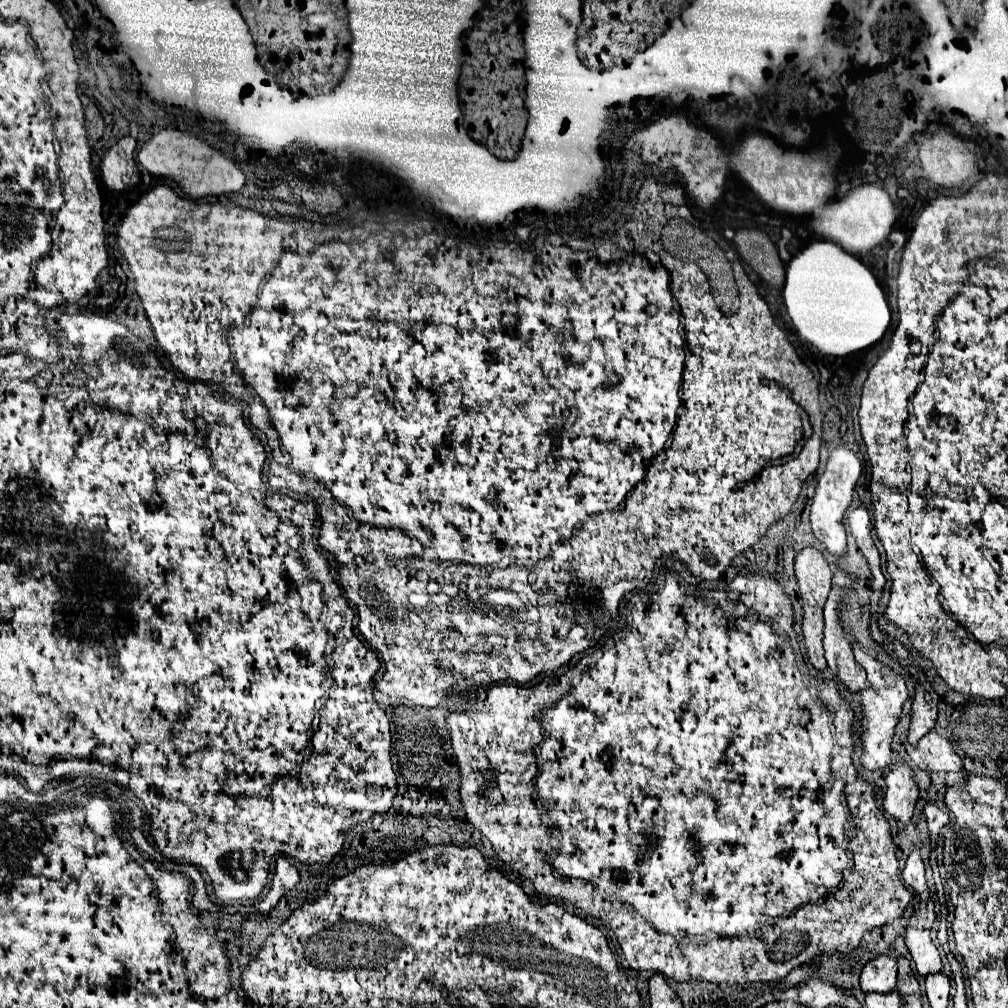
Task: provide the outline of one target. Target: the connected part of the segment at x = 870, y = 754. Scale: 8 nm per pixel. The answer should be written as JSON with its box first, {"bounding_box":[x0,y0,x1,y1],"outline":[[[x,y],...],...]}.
{"bounding_box":[852,642,908,770],"outline":[[[854,642],[852,648],[854,648],[856,662],[864,666],[864,670],[868,674],[868,682],[870,682],[870,688],[866,688],[862,692],[862,706],[864,706],[862,746],[864,746],[864,752],[860,756],[860,762],[862,762],[862,766],[866,770],[882,770],[882,768],[892,764],[890,740],[894,736],[894,726],[898,724],[898,718],[900,718],[900,712],[902,712],[902,704],[908,700],[908,688],[906,688],[906,680],[902,678],[900,672],[896,672],[886,662],[878,662],[874,656],[870,656],[870,652],[866,652],[862,648],[860,642]]]}

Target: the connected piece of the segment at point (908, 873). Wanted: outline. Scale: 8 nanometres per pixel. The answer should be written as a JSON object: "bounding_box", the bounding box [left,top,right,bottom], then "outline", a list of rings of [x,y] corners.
{"bounding_box":[902,850,929,901],"outline":[[[912,850],[912,854],[906,860],[906,866],[902,870],[902,879],[916,892],[921,901],[927,901],[929,896],[926,878],[924,878],[924,860],[920,856],[920,850]]]}

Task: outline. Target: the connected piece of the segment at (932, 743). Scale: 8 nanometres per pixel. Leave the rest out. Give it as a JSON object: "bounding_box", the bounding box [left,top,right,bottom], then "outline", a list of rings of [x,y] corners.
{"bounding_box":[906,730,962,772],"outline":[[[934,730],[928,732],[916,746],[906,744],[906,752],[918,768],[927,772],[935,772],[935,769],[958,772],[962,769],[962,759],[950,740]]]}

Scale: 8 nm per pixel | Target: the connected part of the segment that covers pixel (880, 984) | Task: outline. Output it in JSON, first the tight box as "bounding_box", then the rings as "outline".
{"bounding_box":[860,954,896,992],"outline":[[[880,954],[862,968],[860,986],[864,992],[890,992],[896,986],[896,958]]]}

